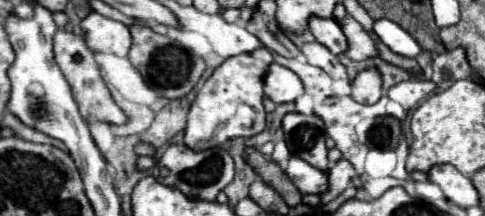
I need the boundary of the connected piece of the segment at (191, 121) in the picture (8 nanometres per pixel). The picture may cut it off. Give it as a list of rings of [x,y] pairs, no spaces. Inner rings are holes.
[[[263,48],[255,52],[245,52],[227,58],[213,74],[205,80],[203,88],[197,92],[191,110],[187,114],[185,144],[195,150],[207,150],[221,146],[237,136],[255,136],[265,130],[265,110],[263,110],[263,76],[273,62],[273,52]]]

